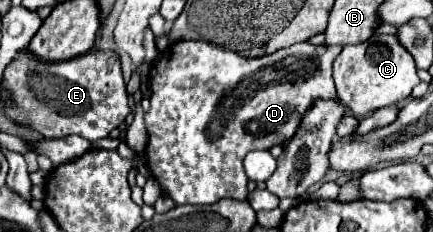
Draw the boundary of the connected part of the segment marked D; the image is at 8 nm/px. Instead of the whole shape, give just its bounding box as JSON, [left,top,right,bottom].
[145,41,341,205]

